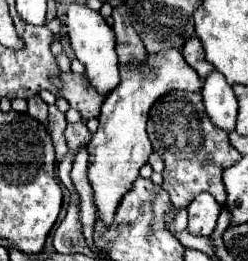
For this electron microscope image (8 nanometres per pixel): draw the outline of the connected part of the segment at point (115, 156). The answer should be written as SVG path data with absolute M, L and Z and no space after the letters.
M166 49L156 55L148 53L146 63L120 63L120 83L106 95L102 113L98 117L100 127L88 143L88 179L94 189L98 213L106 225L112 223L122 195L132 187L140 167L148 163L148 155L152 153L152 143L146 133L146 121L154 101L174 89L200 91L202 83L204 81L198 77L198 73L194 73L194 69L186 65L180 49Z

